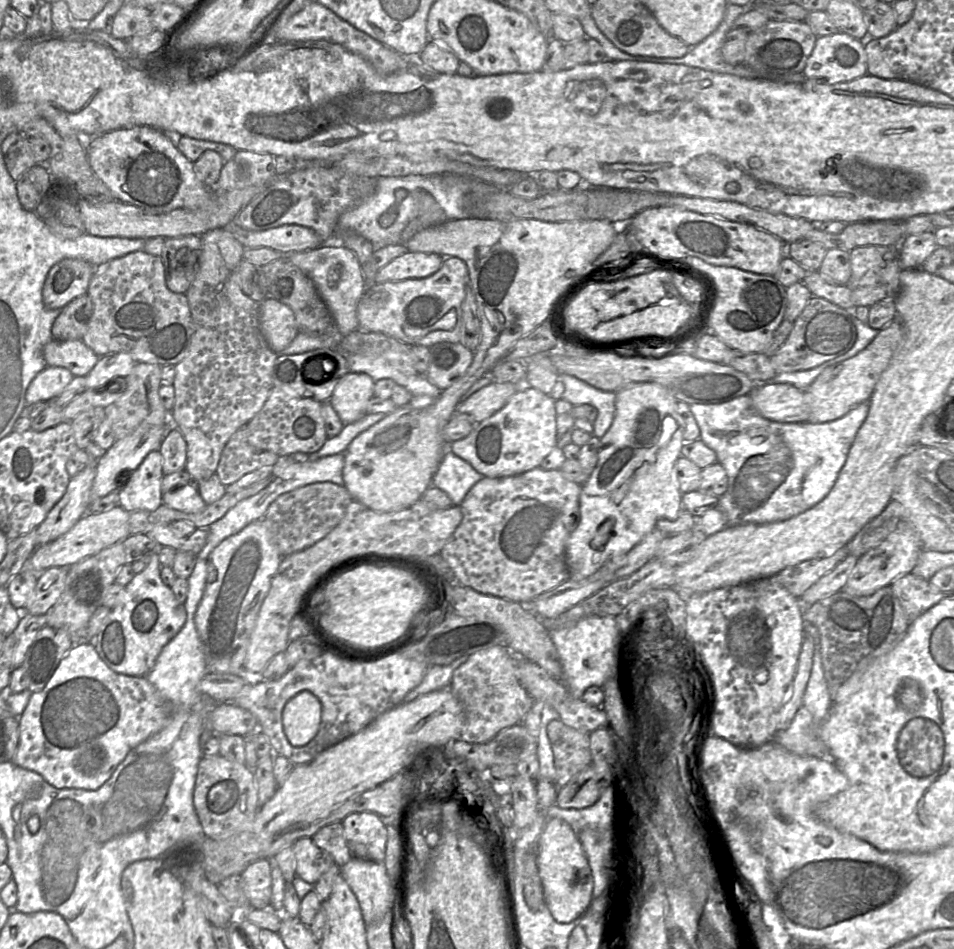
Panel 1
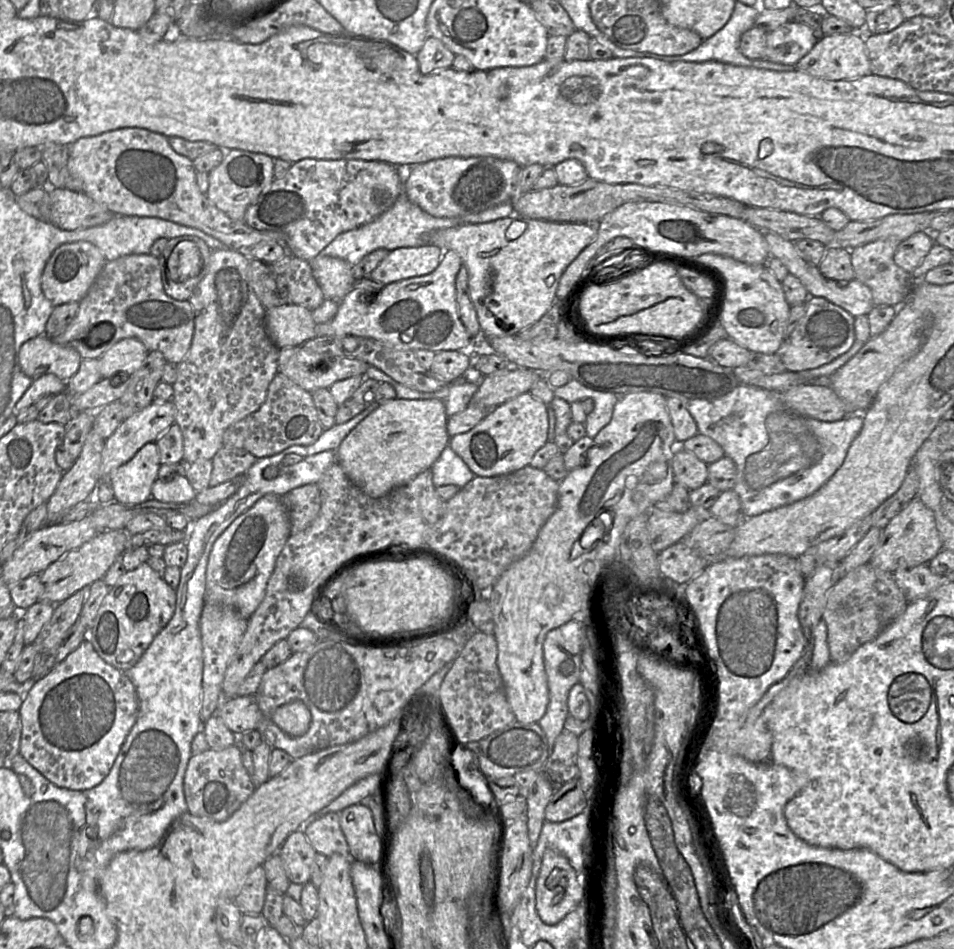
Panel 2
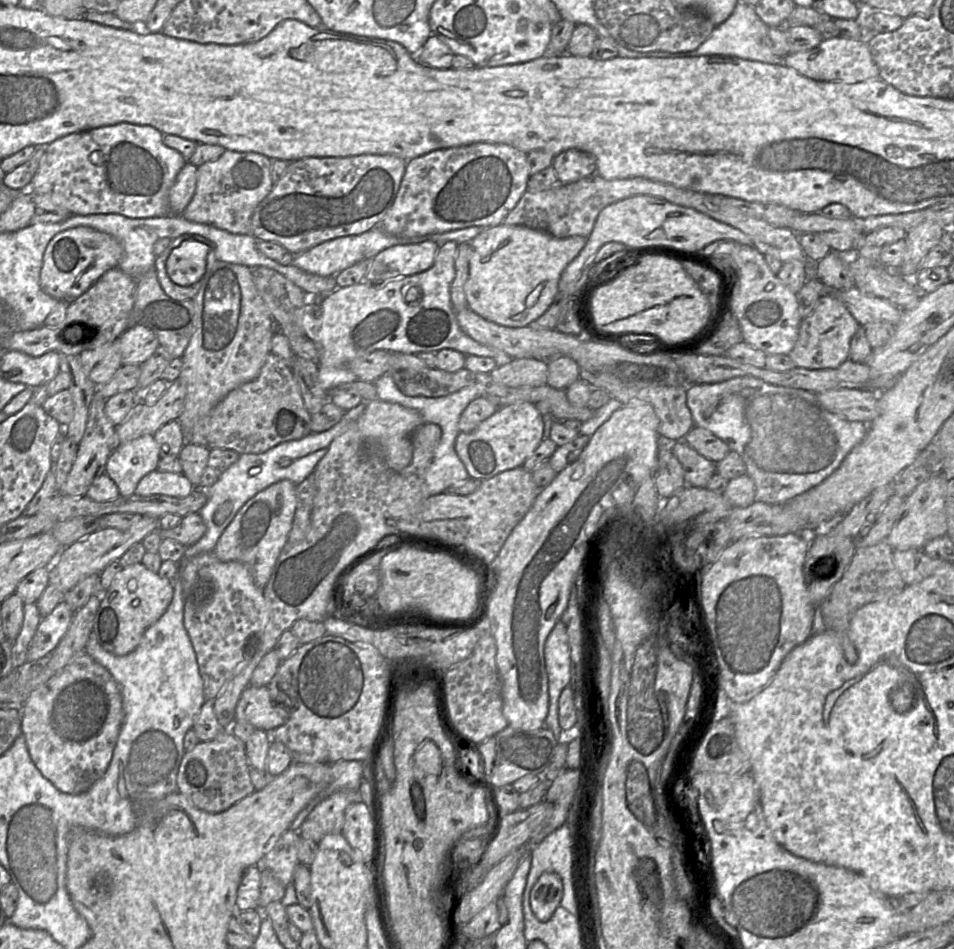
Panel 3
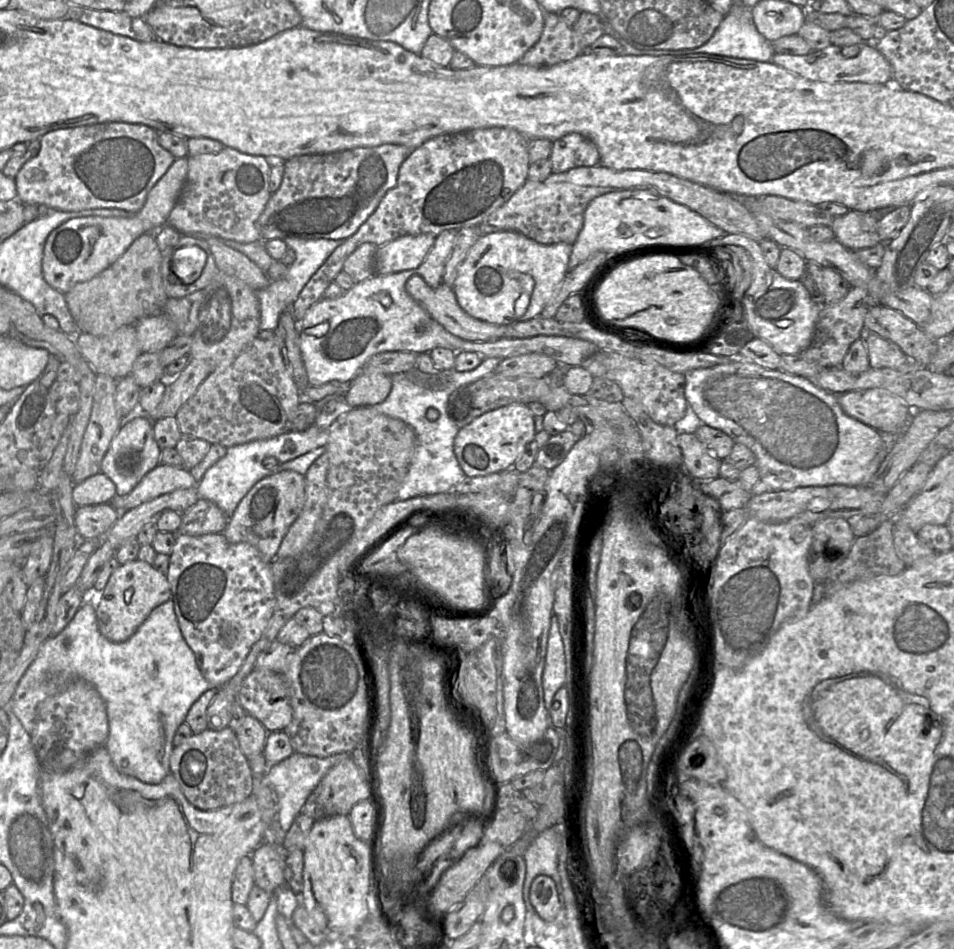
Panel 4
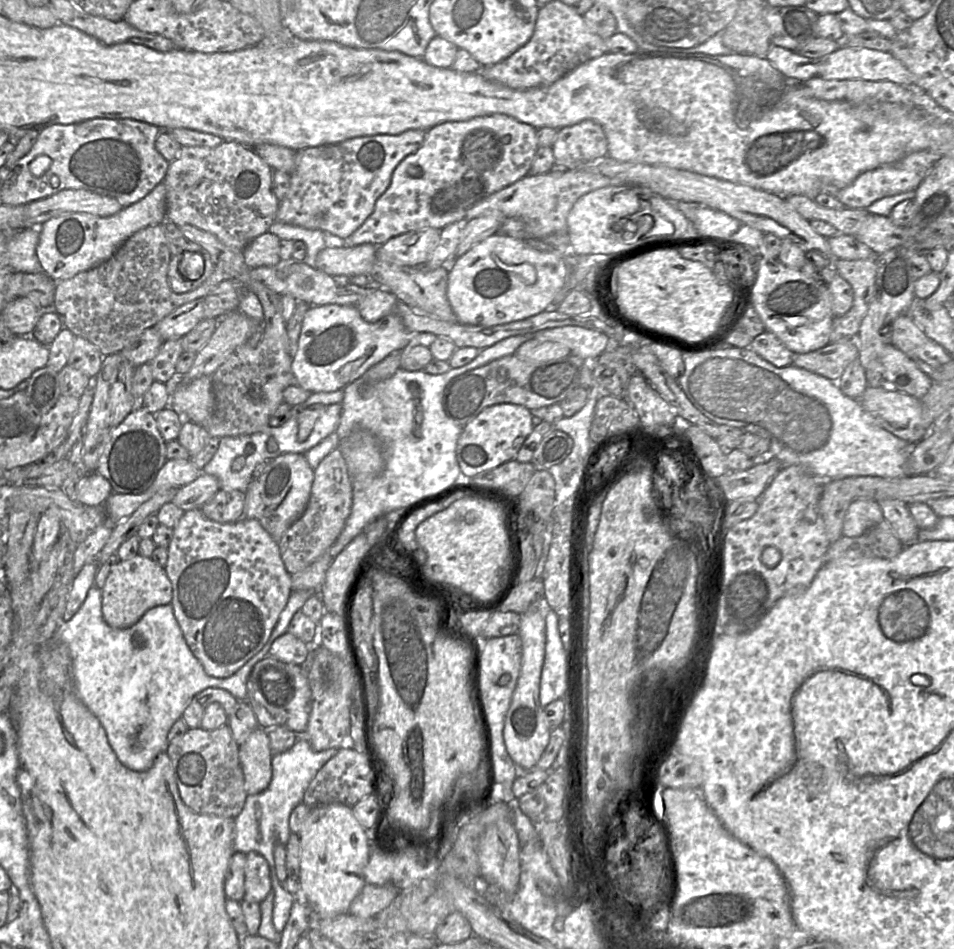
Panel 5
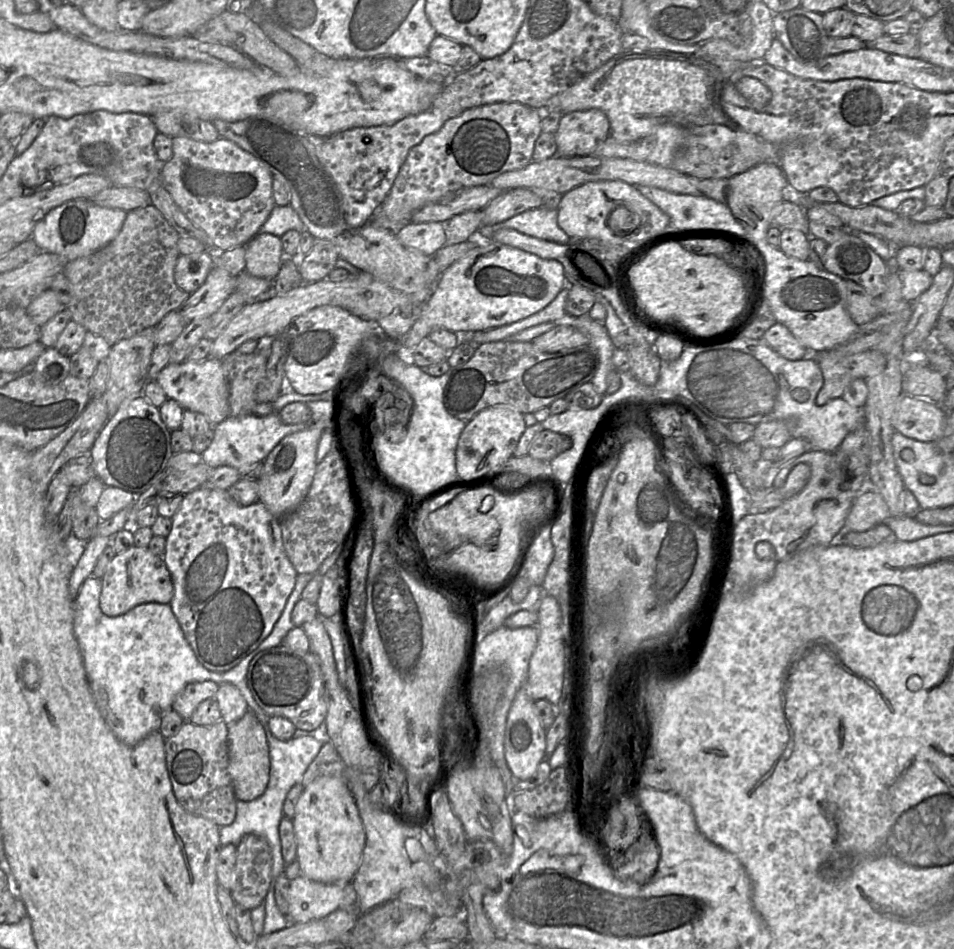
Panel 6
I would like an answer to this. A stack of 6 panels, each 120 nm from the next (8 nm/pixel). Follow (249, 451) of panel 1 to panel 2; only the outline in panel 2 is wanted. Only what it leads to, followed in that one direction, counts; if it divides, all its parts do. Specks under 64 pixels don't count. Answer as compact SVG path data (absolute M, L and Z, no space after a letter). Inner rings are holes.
M223 446L211 460L212 474L209 486L239 480L257 459L244 449Z

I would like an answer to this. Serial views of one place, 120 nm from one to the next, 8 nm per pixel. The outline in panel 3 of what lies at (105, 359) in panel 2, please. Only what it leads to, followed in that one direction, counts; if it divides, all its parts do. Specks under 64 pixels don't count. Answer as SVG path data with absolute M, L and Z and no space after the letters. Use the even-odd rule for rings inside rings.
M141 324L126 330L119 337L119 347L123 365L142 365L160 346L152 330Z

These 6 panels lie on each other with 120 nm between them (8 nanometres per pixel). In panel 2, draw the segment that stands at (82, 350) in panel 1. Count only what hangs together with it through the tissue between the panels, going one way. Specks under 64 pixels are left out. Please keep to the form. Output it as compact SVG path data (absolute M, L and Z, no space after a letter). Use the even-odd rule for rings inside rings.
M45 334L23 343L18 359L22 372L33 380L54 374L63 381L77 373L82 361L75 348L57 344Z

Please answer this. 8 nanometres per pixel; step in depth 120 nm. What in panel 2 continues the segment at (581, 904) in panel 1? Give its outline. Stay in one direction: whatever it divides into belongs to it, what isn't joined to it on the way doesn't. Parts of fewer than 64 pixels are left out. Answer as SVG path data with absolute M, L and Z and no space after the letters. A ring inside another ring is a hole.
M547 849L536 883L536 909L541 920L555 925L574 911L584 898L579 875L556 849Z

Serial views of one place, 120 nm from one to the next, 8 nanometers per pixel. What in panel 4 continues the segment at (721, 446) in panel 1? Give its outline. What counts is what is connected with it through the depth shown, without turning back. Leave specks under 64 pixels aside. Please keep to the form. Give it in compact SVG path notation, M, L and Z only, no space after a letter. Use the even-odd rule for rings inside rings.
M730 361L684 374L685 398L696 419L725 432L735 443L744 444L754 453L759 480L751 495L807 486L871 484L897 437L884 435L847 415L838 402L838 395L817 387L809 378L779 369L767 369L751 361Z

